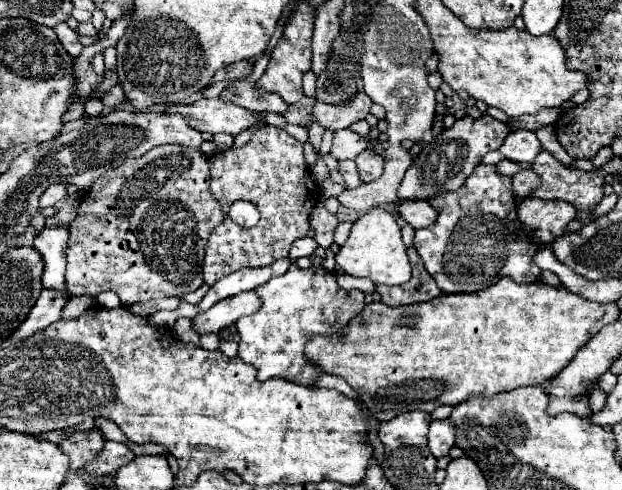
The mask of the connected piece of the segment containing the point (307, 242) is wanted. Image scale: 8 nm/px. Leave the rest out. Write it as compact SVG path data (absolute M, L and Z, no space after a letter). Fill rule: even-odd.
M309 236L299 238L299 240L295 240L295 242L291 244L289 258L291 258L291 262L297 262L297 260L303 258L303 256L311 256L311 254L315 252L315 248L317 248L317 242L315 242L313 238L309 238Z

